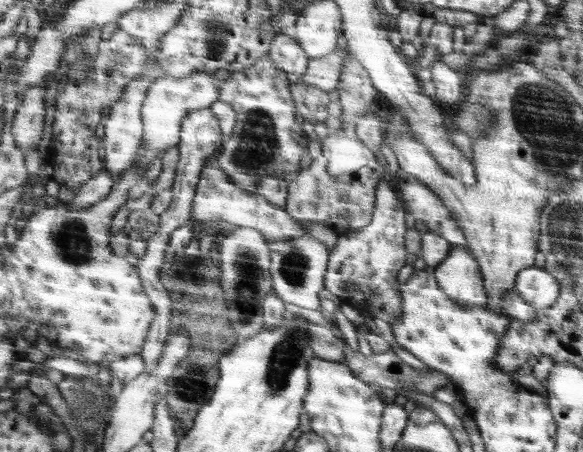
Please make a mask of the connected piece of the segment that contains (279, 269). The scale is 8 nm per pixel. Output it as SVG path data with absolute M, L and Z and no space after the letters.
M308 233L291 240L278 240L267 244L272 252L273 290L277 295L285 303L296 304L310 310L321 310L318 292L325 289L324 278L329 261L328 246Z

